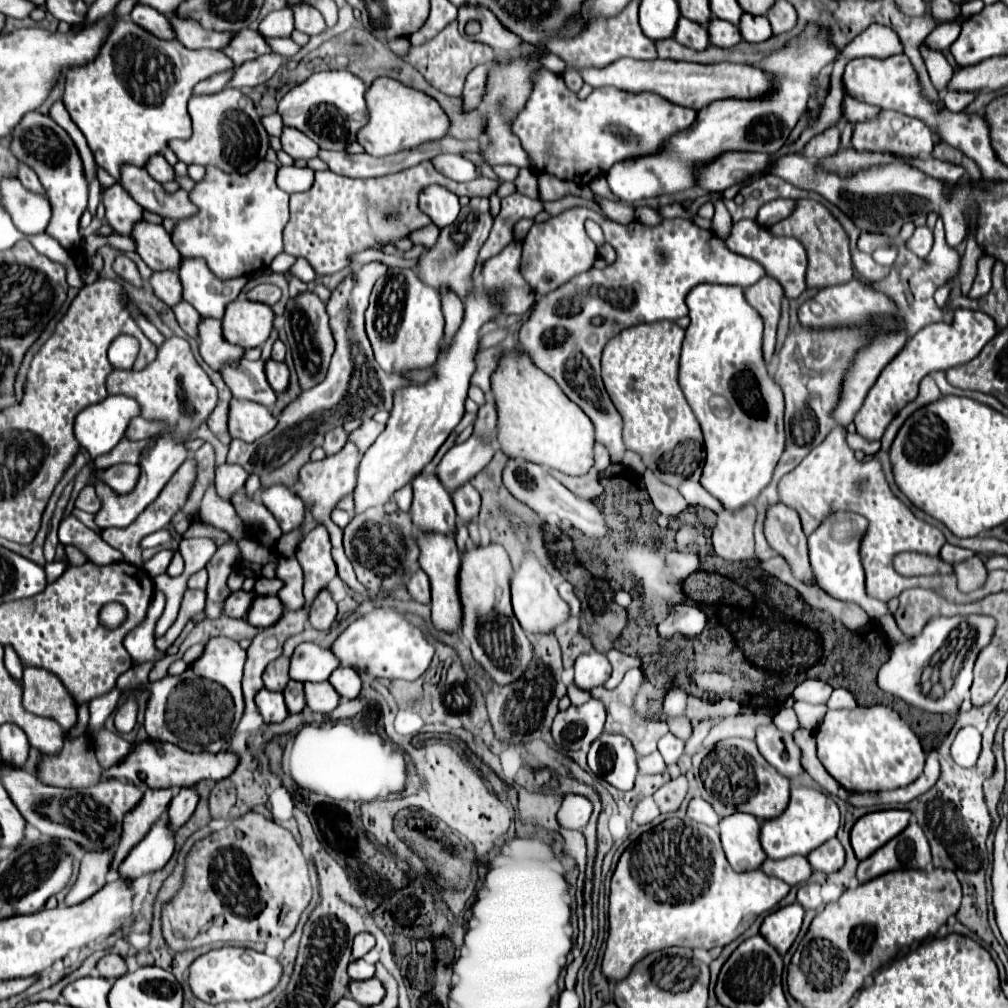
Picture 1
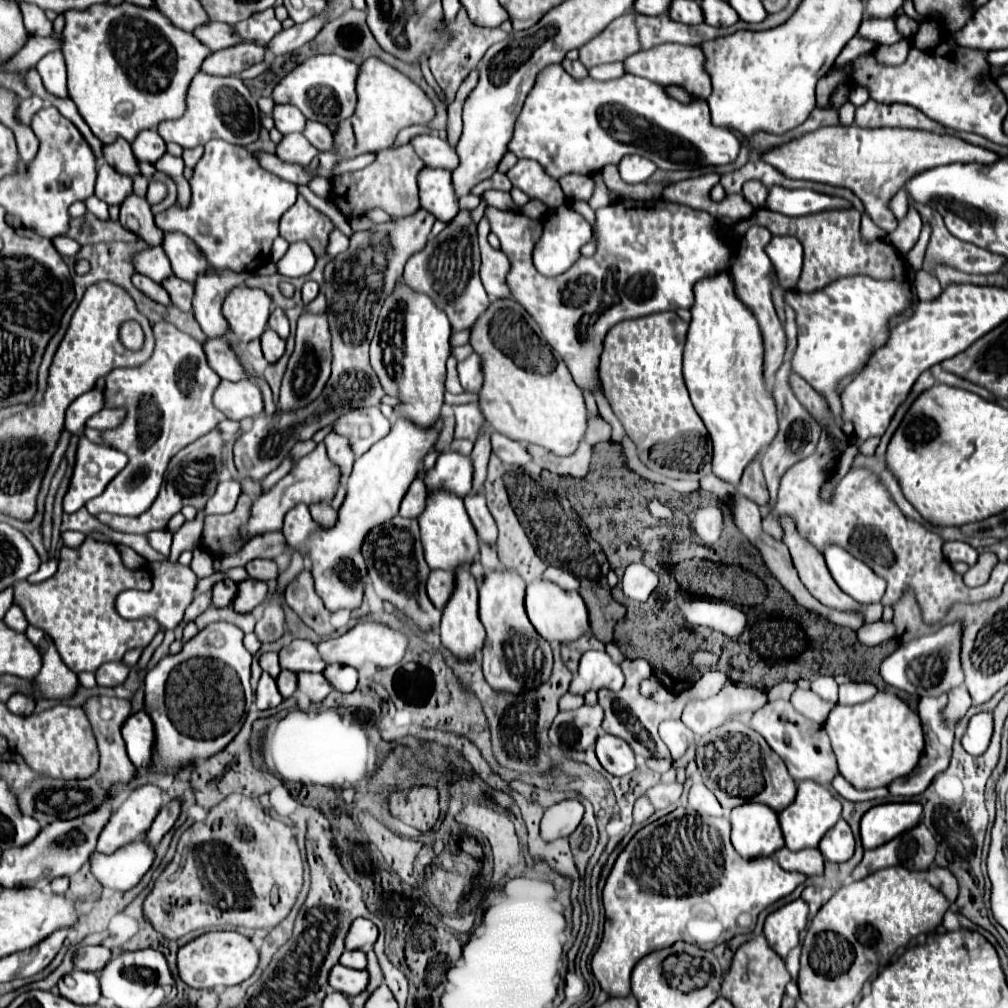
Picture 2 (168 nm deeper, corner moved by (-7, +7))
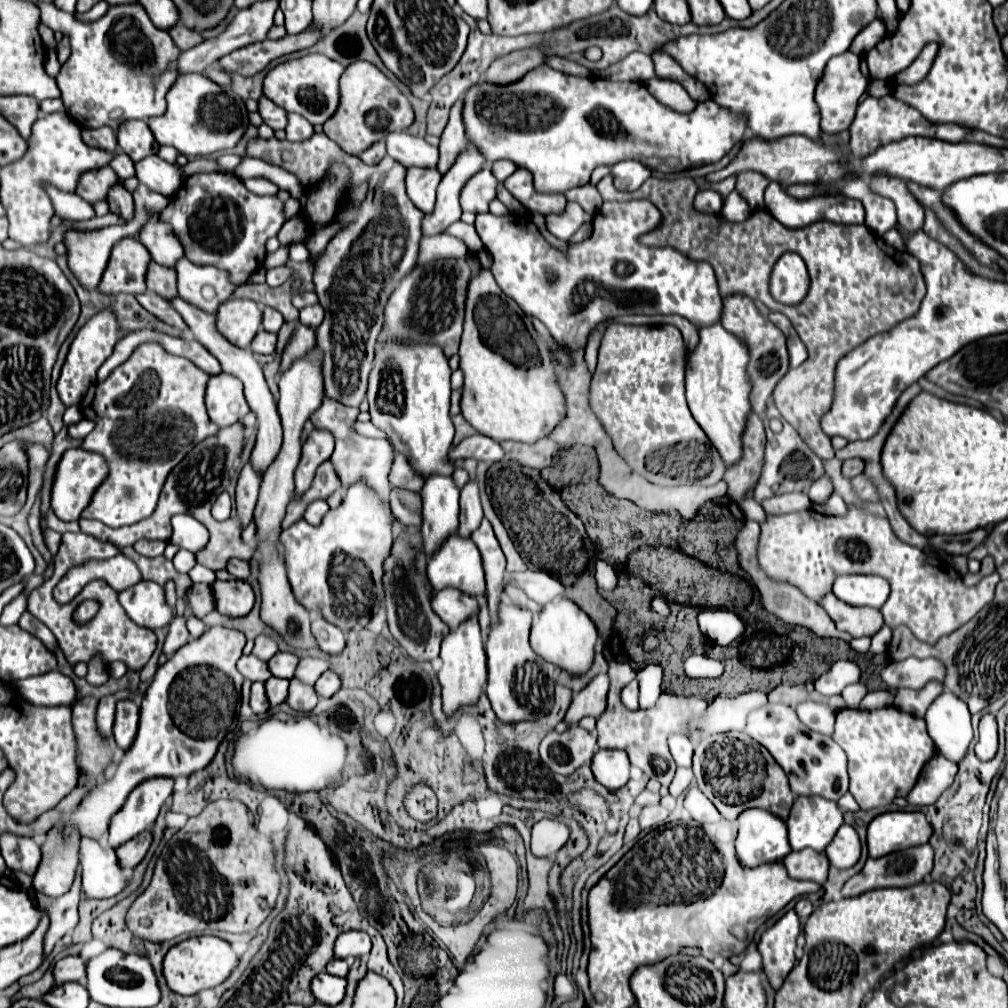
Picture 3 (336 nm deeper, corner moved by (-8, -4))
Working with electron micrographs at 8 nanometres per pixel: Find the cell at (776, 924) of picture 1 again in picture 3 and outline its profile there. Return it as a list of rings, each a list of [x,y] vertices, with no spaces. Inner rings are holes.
[[[790,910],[774,926],[770,926],[758,942],[758,952],[762,954],[762,970],[768,976],[774,990],[782,986],[784,978],[790,974],[796,962],[798,936],[800,920],[798,914]]]

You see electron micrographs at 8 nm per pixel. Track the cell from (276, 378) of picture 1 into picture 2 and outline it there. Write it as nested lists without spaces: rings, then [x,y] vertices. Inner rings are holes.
[[[267,329],[267,331],[261,335],[261,347],[263,347],[265,359],[267,359],[269,363],[275,363],[275,361],[283,355],[283,351],[285,351],[285,341],[283,341],[277,333],[273,333],[271,329]]]

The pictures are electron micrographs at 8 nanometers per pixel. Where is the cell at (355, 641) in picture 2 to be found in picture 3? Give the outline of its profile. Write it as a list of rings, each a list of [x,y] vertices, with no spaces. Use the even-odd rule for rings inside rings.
[[[302,658],[300,664],[298,664],[298,670],[296,670],[296,678],[306,682],[306,684],[316,684],[318,676],[322,676],[322,672],[330,670],[330,662],[328,660],[322,660],[322,658]]]

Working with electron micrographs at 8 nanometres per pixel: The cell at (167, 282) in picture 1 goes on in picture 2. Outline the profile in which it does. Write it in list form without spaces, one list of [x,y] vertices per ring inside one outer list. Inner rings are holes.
[[[147,247],[147,249],[133,253],[131,263],[133,263],[135,273],[141,273],[157,283],[161,283],[165,277],[169,277],[169,273],[173,273],[169,259],[165,257],[161,247]]]

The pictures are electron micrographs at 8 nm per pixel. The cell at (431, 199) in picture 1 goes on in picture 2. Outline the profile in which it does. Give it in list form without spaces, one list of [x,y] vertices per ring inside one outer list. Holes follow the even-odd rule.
[[[423,167],[417,175],[421,207],[439,221],[451,221],[459,213],[459,203],[451,185],[451,171]]]

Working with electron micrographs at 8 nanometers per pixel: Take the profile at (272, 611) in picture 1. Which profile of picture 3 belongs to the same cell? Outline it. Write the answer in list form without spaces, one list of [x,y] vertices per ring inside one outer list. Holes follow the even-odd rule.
[[[228,580],[228,582],[214,582],[214,600],[216,610],[226,616],[246,616],[254,606],[254,592],[252,586],[244,580]]]

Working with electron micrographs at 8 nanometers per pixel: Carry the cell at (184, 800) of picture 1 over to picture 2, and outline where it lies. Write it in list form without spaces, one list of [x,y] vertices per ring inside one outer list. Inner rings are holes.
[[[169,801],[169,803],[159,811],[159,815],[155,817],[151,829],[145,833],[147,845],[149,845],[149,847],[155,847],[155,845],[161,841],[161,837],[173,827],[173,823],[177,821],[177,817],[179,817],[179,801]]]

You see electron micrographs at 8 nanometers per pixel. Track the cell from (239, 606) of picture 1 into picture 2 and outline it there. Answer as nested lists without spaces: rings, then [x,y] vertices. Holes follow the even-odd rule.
[[[223,579],[223,581],[217,581],[211,589],[211,603],[215,607],[225,607],[233,601],[237,593],[237,583],[233,583],[231,579]]]

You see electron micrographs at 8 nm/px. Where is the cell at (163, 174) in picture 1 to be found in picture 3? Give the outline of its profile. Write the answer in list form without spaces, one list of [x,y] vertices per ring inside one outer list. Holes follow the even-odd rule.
[[[130,120],[124,122],[118,132],[118,146],[122,152],[126,152],[134,162],[140,162],[142,158],[158,152],[158,142],[154,140],[154,134],[150,132],[148,124],[142,120]]]

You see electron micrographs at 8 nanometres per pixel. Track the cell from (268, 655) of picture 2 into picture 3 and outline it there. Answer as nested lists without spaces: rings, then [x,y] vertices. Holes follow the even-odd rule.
[[[242,656],[240,660],[238,660],[238,670],[240,670],[240,674],[244,676],[244,678],[248,678],[248,680],[252,680],[252,682],[256,682],[256,680],[260,680],[260,682],[266,682],[272,674],[270,674],[270,670],[268,670],[268,664],[266,662],[262,662],[262,660],[258,660],[256,656]]]

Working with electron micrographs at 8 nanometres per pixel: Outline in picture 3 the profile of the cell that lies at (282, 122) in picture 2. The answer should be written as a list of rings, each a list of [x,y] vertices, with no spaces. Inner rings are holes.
[[[260,98],[260,116],[264,118],[264,122],[272,128],[272,130],[286,130],[286,120],[288,120],[288,112],[284,108],[278,108],[272,100],[268,98]]]

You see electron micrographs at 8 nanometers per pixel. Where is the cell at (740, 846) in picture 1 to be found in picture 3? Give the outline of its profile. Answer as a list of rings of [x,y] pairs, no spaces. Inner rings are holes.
[[[760,808],[742,812],[738,816],[736,854],[748,868],[766,862],[780,862],[786,854],[790,854],[784,820],[778,820],[778,816]]]

